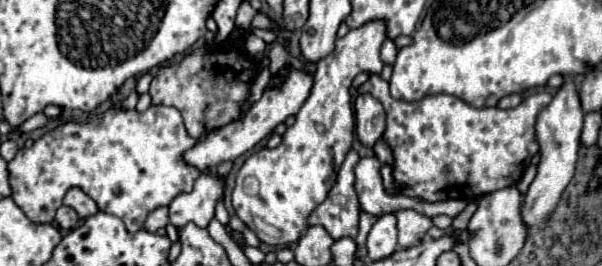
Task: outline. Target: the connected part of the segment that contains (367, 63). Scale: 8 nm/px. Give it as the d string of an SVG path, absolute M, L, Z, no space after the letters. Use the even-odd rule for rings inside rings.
M372 21L360 29L348 31L346 37L336 39L336 49L316 63L314 87L296 123L286 129L282 143L276 149L262 149L246 159L236 175L236 187L232 191L232 205L236 215L252 229L258 239L272 247L284 247L298 243L308 227L312 211L328 197L336 183L336 167L332 151L350 151L354 141L354 111L350 101L350 87L362 71L382 71L380 45L386 39L384 21ZM254 217L264 219L268 225L284 231L282 237L268 237L258 231Z

